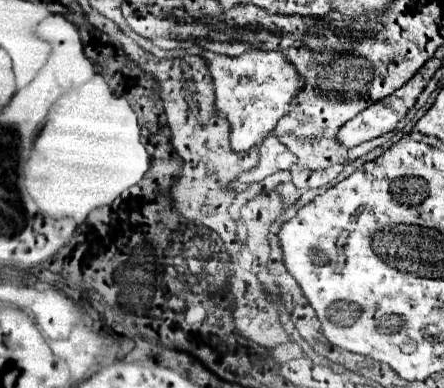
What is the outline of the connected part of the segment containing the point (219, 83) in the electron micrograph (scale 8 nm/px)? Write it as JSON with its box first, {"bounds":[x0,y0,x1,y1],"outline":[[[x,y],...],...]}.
{"bounds":[202,49,306,151],"outline":[[[248,49],[240,57],[228,55],[202,55],[208,61],[210,75],[216,91],[216,111],[230,121],[232,149],[248,151],[260,143],[290,111],[294,97],[306,87],[306,79],[296,71],[290,59],[282,51]]]}

